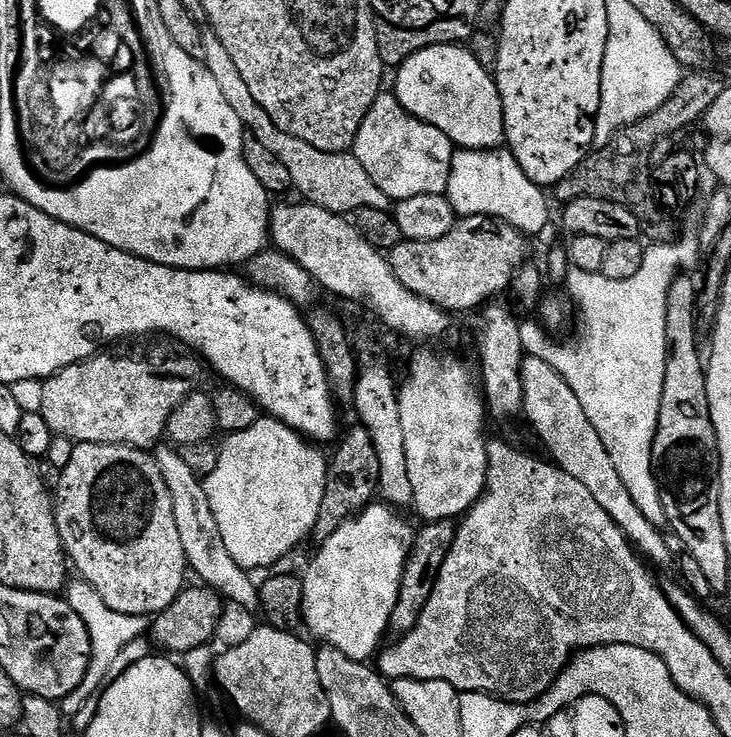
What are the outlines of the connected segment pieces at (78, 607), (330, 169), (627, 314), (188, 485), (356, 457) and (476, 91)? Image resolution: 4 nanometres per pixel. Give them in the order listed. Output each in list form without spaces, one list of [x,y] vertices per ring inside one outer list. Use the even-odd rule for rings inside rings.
[[[79,578],[73,579],[67,585],[66,599],[69,606],[74,610],[74,614],[78,614],[78,618],[82,618],[82,622],[86,622],[86,634],[90,634],[90,662],[84,680],[78,686],[78,690],[66,694],[66,698],[59,701],[61,713],[65,717],[71,718],[71,716],[76,716],[83,710],[84,703],[92,695],[93,699],[105,687],[106,681],[109,679],[108,671],[119,662],[120,655],[143,632],[145,635],[149,631],[150,620],[146,616],[118,614],[118,610],[110,610],[110,606],[106,606],[106,602],[102,602],[102,594],[98,594],[98,590],[94,590],[94,586],[90,586],[85,580]]]
[[[211,30],[204,32],[202,46],[206,46],[206,58],[203,62],[210,70],[210,74],[214,74],[214,79],[218,81],[222,95],[226,98],[226,102],[230,102],[234,114],[238,114],[238,118],[250,133],[251,139],[266,146],[266,150],[270,150],[270,154],[274,154],[274,158],[278,158],[278,162],[286,166],[292,179],[292,188],[300,191],[304,195],[301,197],[307,203],[337,214],[354,214],[359,208],[389,210],[393,207],[394,201],[386,194],[382,194],[382,190],[378,190],[374,178],[366,174],[362,162],[358,162],[358,158],[353,156],[351,151],[318,150],[318,146],[310,146],[310,142],[302,142],[302,138],[294,138],[294,134],[286,134],[278,130],[270,114],[266,114],[266,110],[258,106],[254,94],[250,94],[250,86],[246,86],[246,81],[242,78],[238,66],[234,66],[229,52],[226,51],[226,46],[222,46],[215,32]]]
[[[695,227],[688,228],[684,237],[673,239],[667,244],[649,243],[644,249],[642,270],[634,274],[634,278],[611,280],[600,272],[586,274],[586,270],[569,267],[566,281],[567,295],[571,303],[580,311],[580,337],[569,344],[555,344],[547,328],[539,322],[521,323],[522,346],[525,356],[542,358],[542,362],[550,362],[562,378],[566,378],[566,386],[578,394],[578,402],[582,402],[582,410],[586,410],[586,418],[598,430],[598,438],[602,438],[602,446],[610,453],[614,467],[630,490],[630,498],[634,498],[634,506],[642,510],[642,514],[651,524],[667,525],[666,510],[662,510],[662,494],[652,469],[652,451],[654,438],[658,430],[658,414],[662,402],[662,386],[666,378],[666,298],[672,289],[672,283],[685,270],[692,270],[700,260],[702,249]]]
[[[159,445],[155,449],[154,455],[163,481],[166,482],[170,492],[174,522],[177,523],[178,534],[181,535],[182,550],[186,554],[191,573],[195,573],[203,585],[219,592],[225,601],[243,606],[252,615],[257,615],[261,606],[259,587],[256,582],[252,582],[249,577],[251,575],[231,558],[226,542],[223,541],[222,532],[218,530],[218,522],[215,521],[213,510],[210,509],[203,481],[183,461],[177,449],[169,445],[166,446]]]
[[[353,426],[348,437],[342,440],[335,445],[336,453],[330,456],[326,490],[322,494],[322,506],[318,510],[314,536],[320,542],[328,540],[334,530],[364,511],[378,496],[378,453],[374,450],[370,434],[365,428]]]
[[[439,44],[430,46],[426,50],[418,50],[404,63],[395,69],[396,88],[394,94],[398,102],[411,116],[433,124],[446,138],[450,138],[457,149],[473,148],[486,150],[498,148],[505,143],[504,115],[502,114],[502,98],[496,85],[495,75],[474,58],[474,54],[467,47],[459,44]]]

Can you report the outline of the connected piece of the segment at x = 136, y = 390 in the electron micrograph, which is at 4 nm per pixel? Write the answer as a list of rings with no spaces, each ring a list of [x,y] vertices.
[[[168,338],[137,344],[140,344],[137,348],[128,348],[113,356],[97,354],[80,364],[71,364],[44,381],[40,413],[53,434],[70,438],[76,444],[128,444],[145,450],[157,447],[159,436],[163,437],[168,431],[170,414],[178,410],[187,396],[197,391],[202,364],[195,355],[181,350]]]

